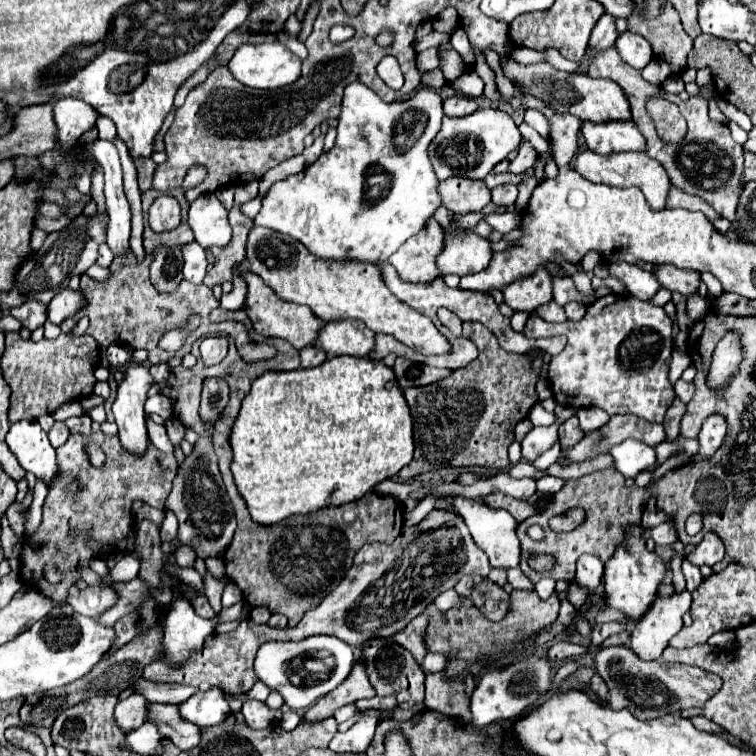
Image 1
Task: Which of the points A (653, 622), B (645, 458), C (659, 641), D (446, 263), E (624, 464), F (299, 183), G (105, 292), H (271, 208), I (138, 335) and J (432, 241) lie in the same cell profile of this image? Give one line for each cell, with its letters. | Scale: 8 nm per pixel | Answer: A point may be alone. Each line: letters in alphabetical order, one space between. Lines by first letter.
A C
B E
D
F H
G I
J

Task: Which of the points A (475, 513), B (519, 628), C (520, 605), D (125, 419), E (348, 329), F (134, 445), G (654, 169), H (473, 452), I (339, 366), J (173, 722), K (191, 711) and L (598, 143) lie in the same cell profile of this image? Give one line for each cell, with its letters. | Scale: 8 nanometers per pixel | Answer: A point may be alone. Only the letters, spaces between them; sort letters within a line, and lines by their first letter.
A
B C
D F
E
G
H
I
J
K
L

